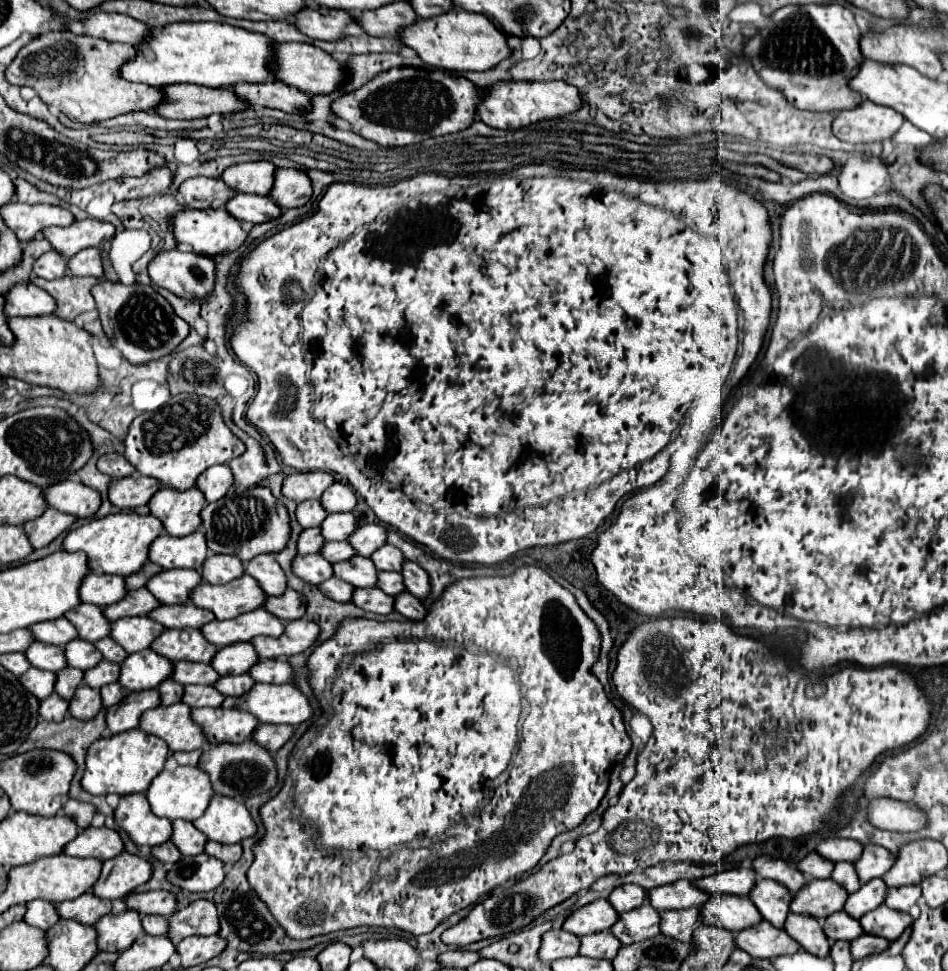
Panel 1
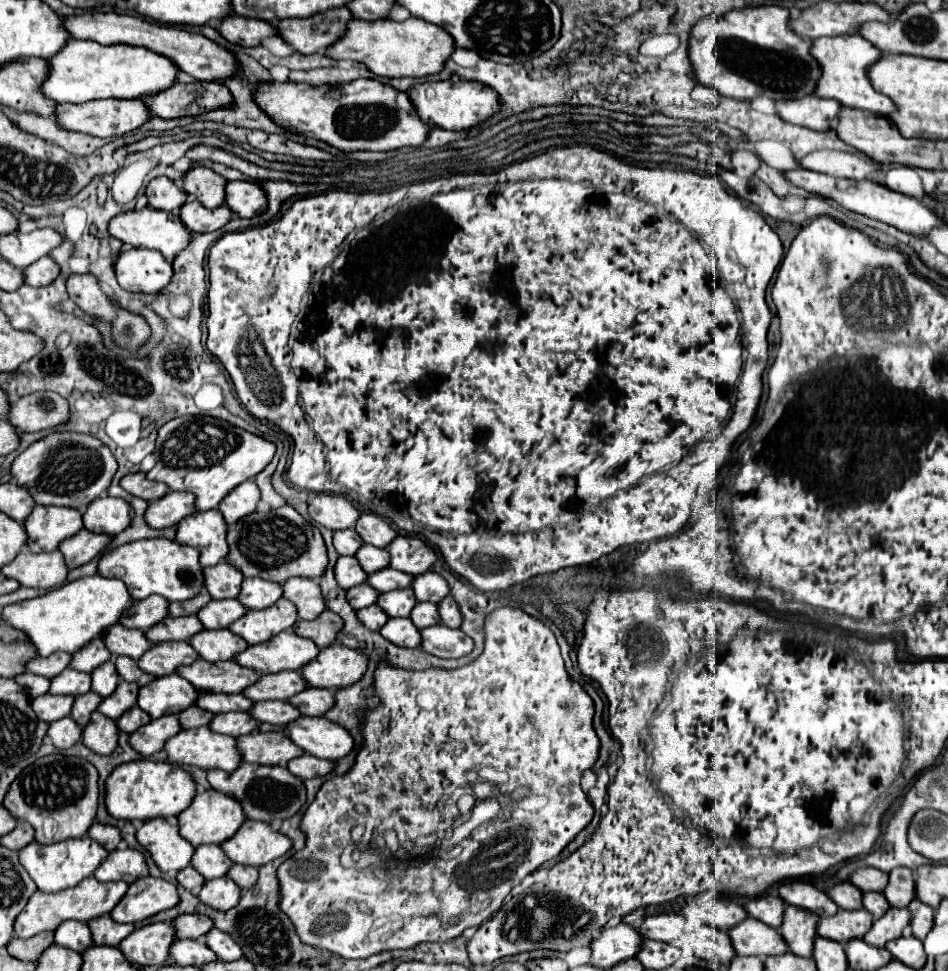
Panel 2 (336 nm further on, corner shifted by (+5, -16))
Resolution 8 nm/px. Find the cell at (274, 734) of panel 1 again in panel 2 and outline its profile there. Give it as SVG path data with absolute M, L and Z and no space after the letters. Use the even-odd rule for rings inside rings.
M302 754L302 756L296 756L294 760L290 760L288 764L288 770L298 776L298 778L316 778L316 776L326 776L330 770L332 770L334 762L330 760L322 760L322 758L316 758L316 756L310 756L310 754Z

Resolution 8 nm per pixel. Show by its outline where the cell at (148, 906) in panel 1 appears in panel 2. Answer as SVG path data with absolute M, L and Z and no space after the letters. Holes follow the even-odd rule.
M186 914L186 916L178 916L178 920L174 920L174 928L176 928L178 938L196 940L212 928L212 920L204 914Z

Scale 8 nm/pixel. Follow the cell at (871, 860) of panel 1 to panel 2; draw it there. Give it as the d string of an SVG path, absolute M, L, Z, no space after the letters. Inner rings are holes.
M894 868L888 874L888 884L882 890L882 894L886 896L886 900L888 900L890 906L906 908L910 904L910 900L914 898L912 870L908 870L908 868Z

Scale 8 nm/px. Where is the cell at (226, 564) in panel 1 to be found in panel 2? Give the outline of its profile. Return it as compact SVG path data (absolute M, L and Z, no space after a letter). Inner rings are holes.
M246 578L242 582L242 590L238 594L238 602L252 610L262 610L272 606L282 596L282 586L268 580Z

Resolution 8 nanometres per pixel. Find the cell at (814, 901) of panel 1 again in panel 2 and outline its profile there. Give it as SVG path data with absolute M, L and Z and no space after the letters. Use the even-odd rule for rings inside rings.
M838 910L834 916L822 916L818 922L818 934L828 940L848 942L852 938L862 938L872 924L870 912L860 910Z

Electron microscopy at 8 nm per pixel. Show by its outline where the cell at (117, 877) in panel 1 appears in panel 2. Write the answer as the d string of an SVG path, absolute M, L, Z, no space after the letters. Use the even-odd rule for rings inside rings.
M144 876L130 884L126 896L116 904L110 918L114 922L140 922L148 916L154 916L166 908L178 904L176 886L166 882L164 878Z

